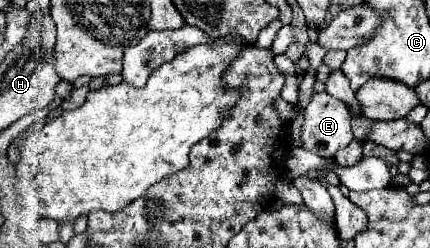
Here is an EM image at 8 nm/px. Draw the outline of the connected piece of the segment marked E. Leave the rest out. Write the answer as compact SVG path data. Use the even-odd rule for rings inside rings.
M326 92L314 94L304 110L304 148L322 158L332 158L336 150L354 140L350 122L350 110L340 100L332 98Z

